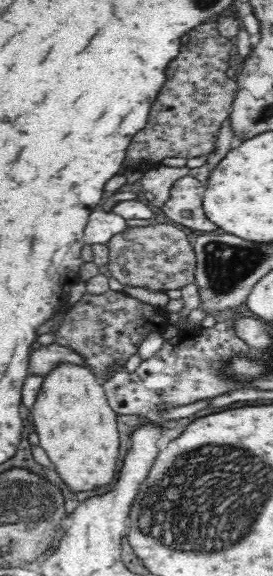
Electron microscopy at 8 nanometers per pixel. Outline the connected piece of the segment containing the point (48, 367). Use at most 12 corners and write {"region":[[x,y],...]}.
{"region":[[43,345],[33,351],[31,375],[51,373],[59,363],[87,365],[69,347]]}

